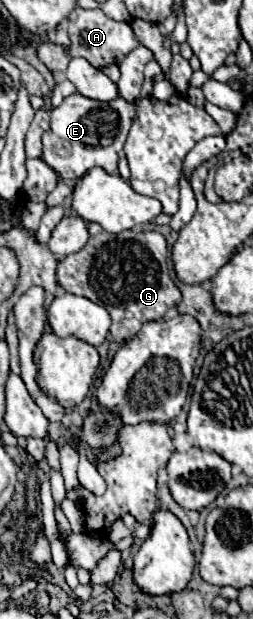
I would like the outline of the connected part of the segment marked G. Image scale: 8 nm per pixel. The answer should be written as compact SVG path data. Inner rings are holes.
M97 223L87 225L89 241L77 253L63 257L57 265L57 283L73 295L83 295L93 303L105 307L111 315L111 337L123 345L133 339L143 323L159 321L169 309L173 309L181 291L169 277L167 269L167 243L161 233L155 231L123 231L111 235L103 231ZM101 243L103 243L103 269L95 269L101 259Z

